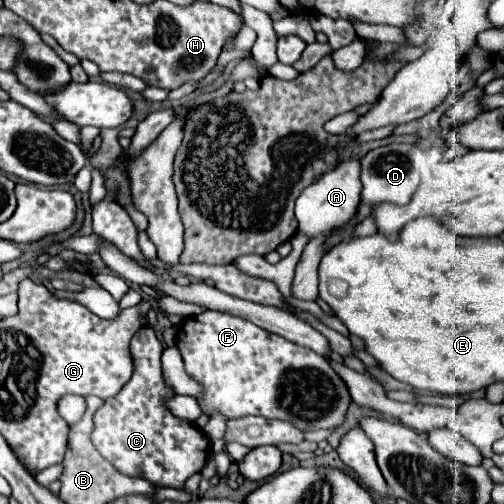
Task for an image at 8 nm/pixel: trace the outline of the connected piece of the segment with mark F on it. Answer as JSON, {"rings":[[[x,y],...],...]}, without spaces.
{"rings":[[[204,310],[180,324],[176,346],[182,354],[186,374],[202,386],[202,394],[196,400],[204,414],[218,412],[226,418],[254,414],[290,422],[296,428],[302,428],[302,432],[338,428],[346,420],[350,394],[330,360],[310,348],[302,348],[278,334],[266,332],[244,318]]]}

